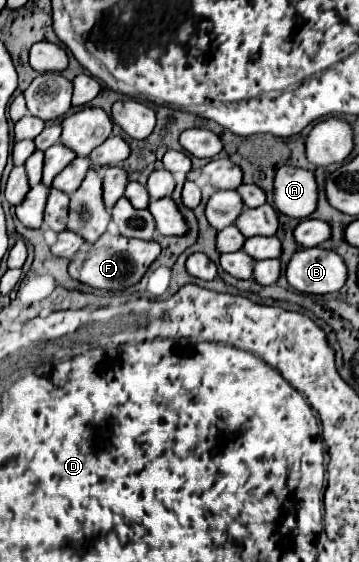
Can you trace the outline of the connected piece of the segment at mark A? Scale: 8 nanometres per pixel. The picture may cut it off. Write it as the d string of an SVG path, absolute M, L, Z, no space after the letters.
M280 166L274 174L274 208L292 218L308 218L316 210L318 186L310 170Z

